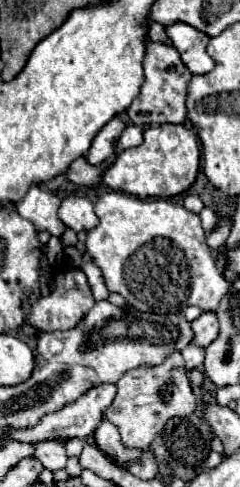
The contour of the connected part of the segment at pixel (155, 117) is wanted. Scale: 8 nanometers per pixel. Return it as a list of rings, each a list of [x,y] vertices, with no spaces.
[[[145,39],[145,81],[141,85],[139,95],[133,99],[133,103],[127,109],[127,115],[131,123],[135,125],[161,125],[161,123],[185,123],[187,119],[187,83],[191,81],[189,69],[179,59],[179,53],[171,45],[153,43]]]

